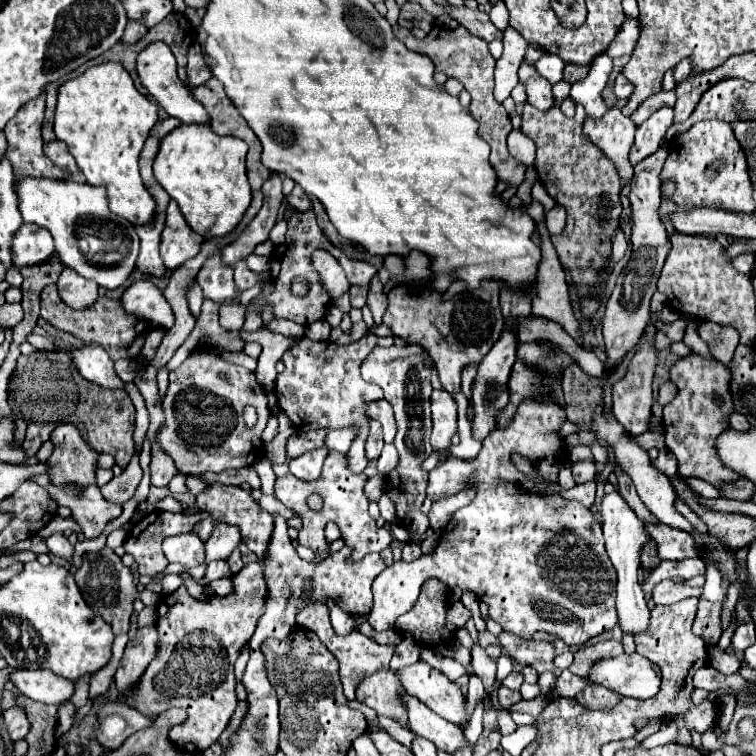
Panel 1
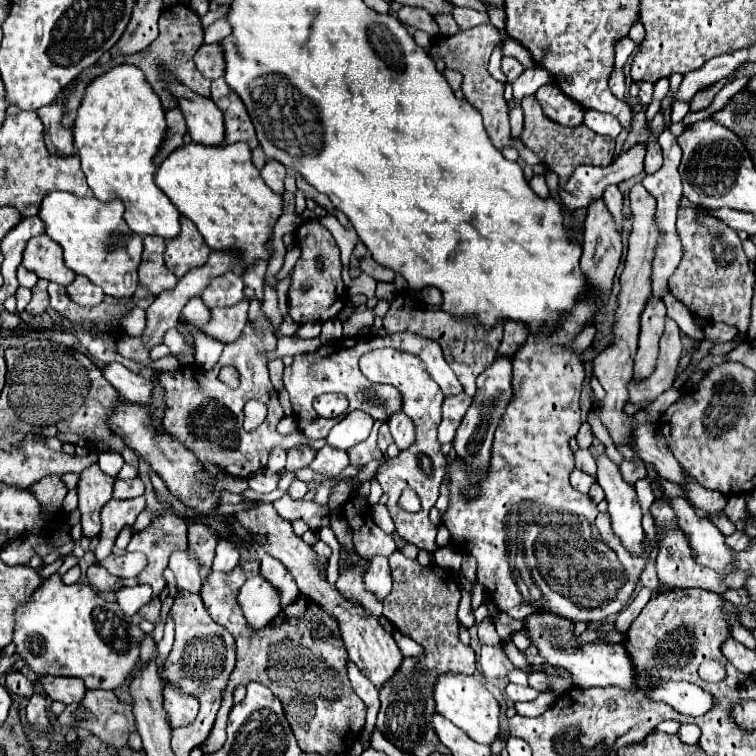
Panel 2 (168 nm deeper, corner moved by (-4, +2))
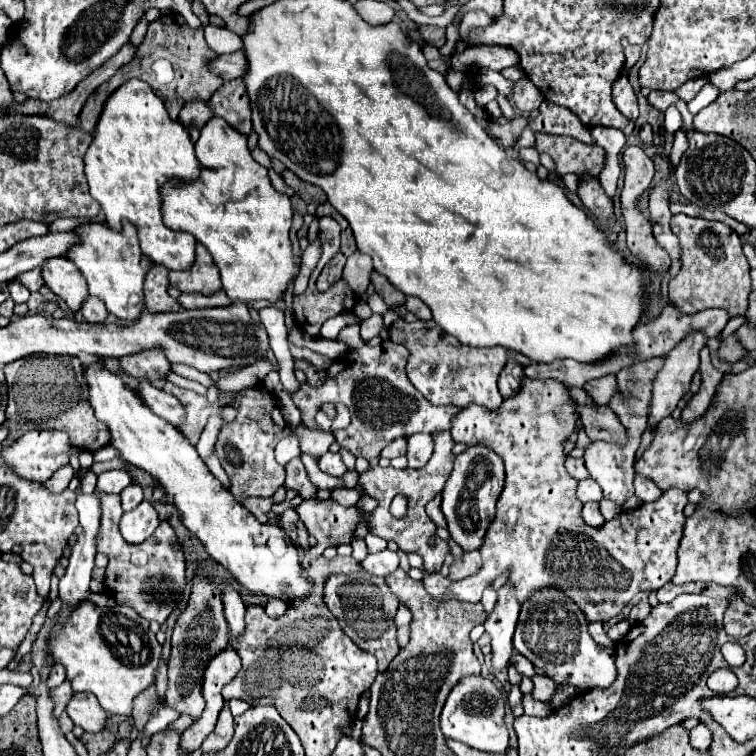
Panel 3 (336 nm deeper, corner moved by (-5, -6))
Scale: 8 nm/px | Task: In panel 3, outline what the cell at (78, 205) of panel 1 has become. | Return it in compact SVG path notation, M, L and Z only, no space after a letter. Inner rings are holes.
M84 224L76 228L82 236L82 242L76 244L68 252L68 260L72 260L88 280L90 296L100 298L108 312L120 320L138 320L144 310L144 278L146 268L142 266L142 252L136 228L132 224L124 224L122 232L114 232L106 224Z

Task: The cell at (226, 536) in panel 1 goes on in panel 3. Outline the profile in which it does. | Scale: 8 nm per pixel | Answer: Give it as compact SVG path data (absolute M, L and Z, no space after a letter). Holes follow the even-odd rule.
M226 584L228 592L224 594L224 614L226 614L226 620L228 620L228 626L230 626L230 634L234 638L240 638L244 634L244 614L246 614L246 606L240 598L240 594L232 588L232 584Z

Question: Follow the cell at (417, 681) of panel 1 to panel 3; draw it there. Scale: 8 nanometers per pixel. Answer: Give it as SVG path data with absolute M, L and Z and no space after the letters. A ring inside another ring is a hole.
M466 676L450 692L442 716L440 728L448 740L464 742L470 748L482 752L506 752L508 748L508 730L504 726L504 698L502 688L498 688L490 678Z

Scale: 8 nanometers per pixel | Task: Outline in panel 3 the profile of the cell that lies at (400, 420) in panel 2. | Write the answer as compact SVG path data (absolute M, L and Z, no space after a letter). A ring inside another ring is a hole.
M414 434L408 436L408 466L422 468L430 460L434 452L434 438L432 434Z

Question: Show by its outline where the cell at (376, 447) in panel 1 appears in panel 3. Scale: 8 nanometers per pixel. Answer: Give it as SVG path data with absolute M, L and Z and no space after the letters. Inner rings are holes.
M398 438L398 440L394 440L394 442L390 442L384 450L382 450L382 454L380 456L384 456L384 458L396 458L396 456L402 456L402 454L406 454L406 438Z

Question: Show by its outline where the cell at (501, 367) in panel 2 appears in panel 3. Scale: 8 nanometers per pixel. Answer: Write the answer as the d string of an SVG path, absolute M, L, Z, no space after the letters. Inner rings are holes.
M470 446L456 456L454 470L442 490L442 508L452 540L462 550L478 550L484 534L496 516L496 502L504 488L504 462L496 452L482 446Z

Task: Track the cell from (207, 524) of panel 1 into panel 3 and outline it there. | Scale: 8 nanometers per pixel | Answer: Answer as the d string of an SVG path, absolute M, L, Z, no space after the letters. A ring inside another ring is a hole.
M208 576L194 580L192 594L188 598L188 606L180 614L174 634L172 634L172 654L168 660L170 680L168 680L166 702L180 714L190 714L194 718L198 718L206 706L206 700L202 696L202 682L204 682L204 670L208 662L222 650L232 648L228 624L222 612L222 598L220 598L218 586L220 584L216 584Z

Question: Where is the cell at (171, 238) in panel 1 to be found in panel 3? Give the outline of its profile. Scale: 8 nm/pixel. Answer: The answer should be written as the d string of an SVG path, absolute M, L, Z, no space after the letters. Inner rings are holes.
M198 244L196 248L194 268L190 268L190 272L170 272L168 278L170 284L180 292L196 292L212 296L222 288L218 268L214 268L214 260L210 260L210 252L206 252L202 244Z

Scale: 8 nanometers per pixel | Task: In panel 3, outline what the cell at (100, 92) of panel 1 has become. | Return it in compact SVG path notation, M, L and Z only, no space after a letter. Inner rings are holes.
M130 80L110 96L84 162L90 194L102 204L106 224L112 230L122 230L122 220L132 222L138 230L144 256L168 270L190 270L196 258L196 240L186 232L174 232L164 226L160 190L172 180L198 180L200 162L188 130L168 116L164 102L146 82Z

